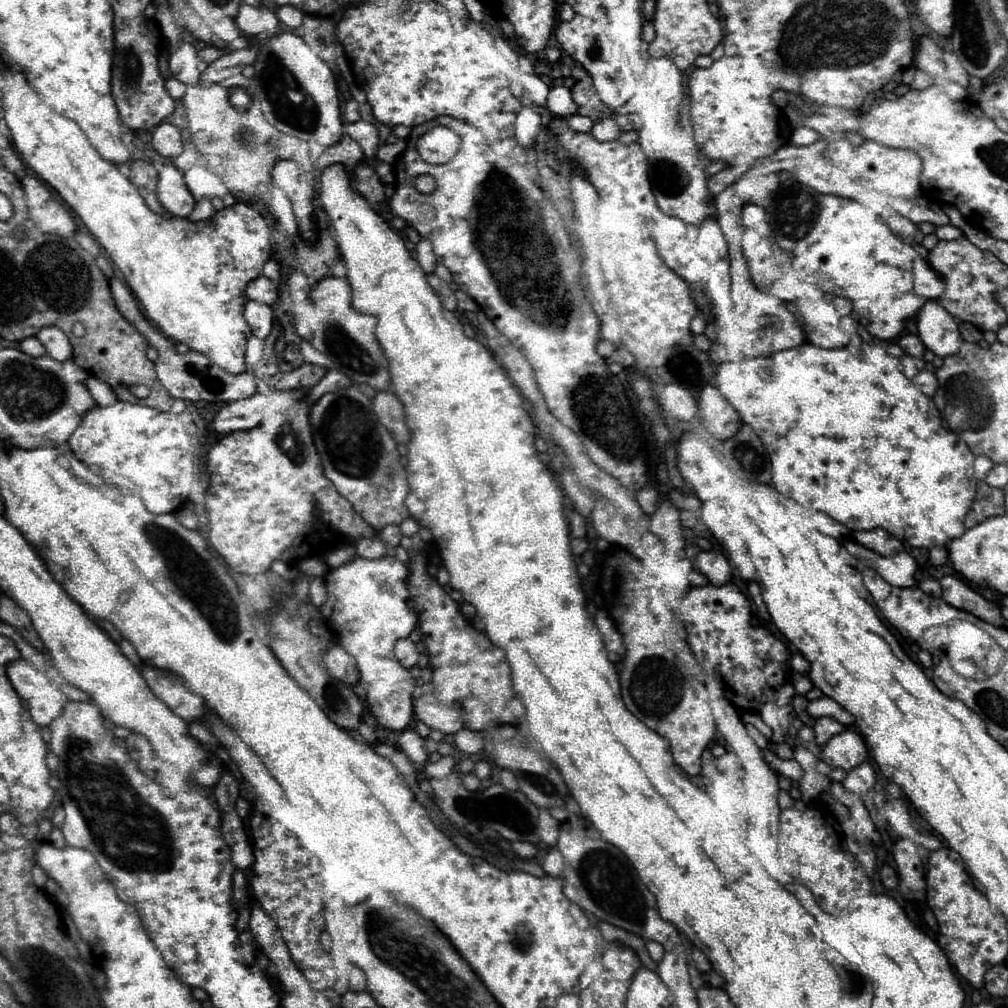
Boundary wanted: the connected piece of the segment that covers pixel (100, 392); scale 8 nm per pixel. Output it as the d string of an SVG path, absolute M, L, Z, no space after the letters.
M89 374L85 385L88 388L88 392L90 392L90 396L94 398L94 402L96 402L98 406L110 406L110 404L116 402L116 396L114 396L112 388L110 388L106 382L94 378L92 374Z

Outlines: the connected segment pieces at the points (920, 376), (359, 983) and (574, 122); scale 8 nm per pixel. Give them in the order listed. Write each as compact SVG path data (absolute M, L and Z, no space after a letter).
M928 370L918 372L918 374L912 378L912 382L914 382L926 396L934 396L934 392L936 392L936 388L938 388L936 376L934 376L932 372L928 372Z
M352 968L350 970L348 982L350 982L350 990L352 992L364 992L366 990L366 976L364 976L364 972L360 968Z
M574 114L568 118L568 126L572 130L578 130L578 132L590 132L592 128L592 120L586 118L586 116L580 116L580 114Z

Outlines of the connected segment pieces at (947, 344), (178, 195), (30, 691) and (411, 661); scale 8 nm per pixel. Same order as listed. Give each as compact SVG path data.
M928 300L916 314L918 336L936 356L956 354L962 338L956 320L940 306L938 300Z
M170 162L164 164L160 170L156 194L158 194L158 200L164 206L164 210L178 218L186 218L196 206L194 196L190 194L190 190L184 184L182 172Z
M18 658L6 666L6 674L18 696L30 702L30 716L38 726L48 726L56 716L62 714L64 704L68 702L66 694L32 662Z
M404 638L404 640L396 642L394 656L398 658L398 662L404 668L412 668L418 662L418 650L416 650L416 646L414 646L414 642L410 638Z

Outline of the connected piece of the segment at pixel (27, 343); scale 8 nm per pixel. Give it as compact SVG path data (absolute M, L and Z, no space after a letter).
M34 336L24 338L24 340L20 342L20 350L22 350L22 352L26 352L28 356L34 356L34 358L38 358L38 356L44 356L44 354L46 354L44 346L42 346Z

